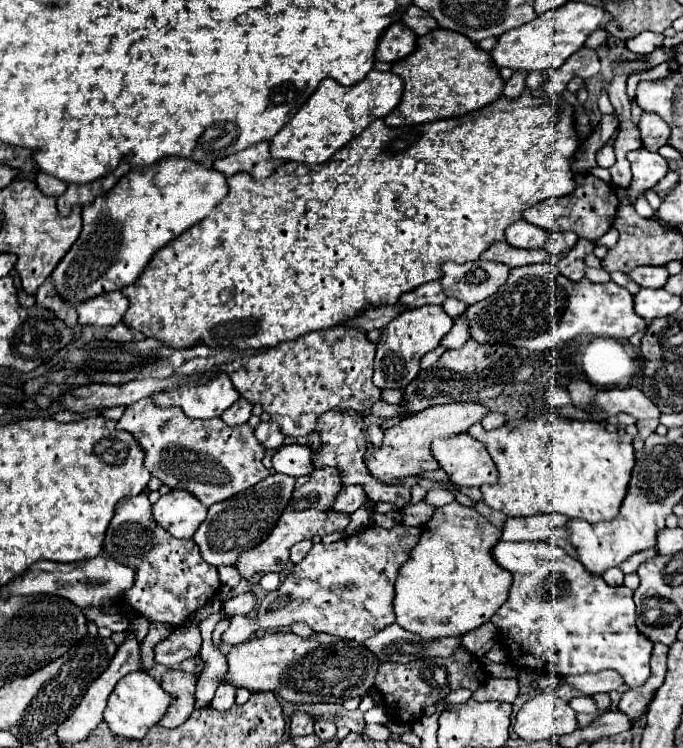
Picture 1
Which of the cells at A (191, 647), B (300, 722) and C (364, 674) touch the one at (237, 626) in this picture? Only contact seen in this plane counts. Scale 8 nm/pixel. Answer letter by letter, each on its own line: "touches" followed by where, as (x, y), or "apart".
A: apart
B: apart
C: touches (240, 644)

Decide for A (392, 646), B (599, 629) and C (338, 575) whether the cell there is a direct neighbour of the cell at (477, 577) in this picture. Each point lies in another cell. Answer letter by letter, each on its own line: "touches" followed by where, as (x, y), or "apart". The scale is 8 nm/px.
A: touches (423, 637)
B: touches (506, 571)
C: touches (397, 575)

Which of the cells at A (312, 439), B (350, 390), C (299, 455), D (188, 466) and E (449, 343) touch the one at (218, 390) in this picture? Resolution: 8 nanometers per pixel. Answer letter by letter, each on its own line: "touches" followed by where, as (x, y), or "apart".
A: apart
B: touches (231, 382)
C: apart
D: touches (182, 410)
E: apart

